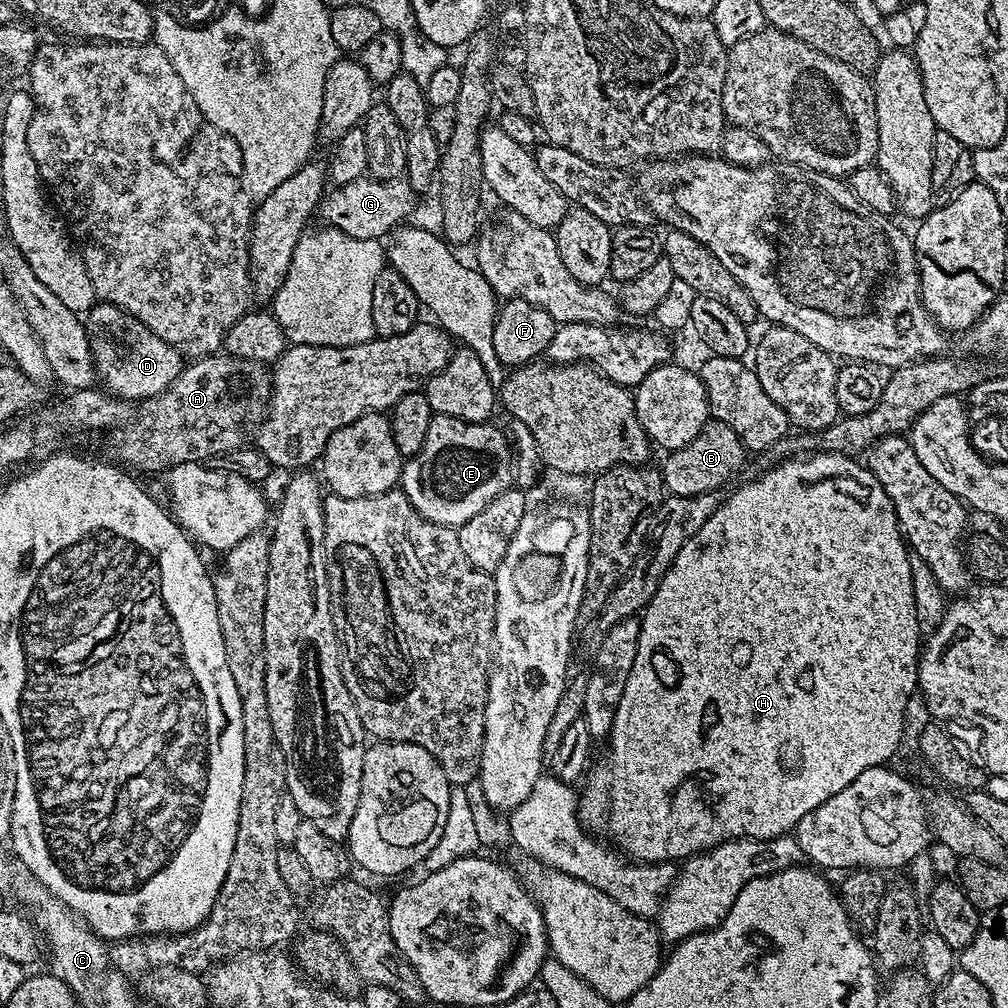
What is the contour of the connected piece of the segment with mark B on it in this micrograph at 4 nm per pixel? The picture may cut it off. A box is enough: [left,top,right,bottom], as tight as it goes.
[662,419,746,496]

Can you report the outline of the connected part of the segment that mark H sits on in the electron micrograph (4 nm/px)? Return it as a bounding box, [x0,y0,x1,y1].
[578,452,922,864]

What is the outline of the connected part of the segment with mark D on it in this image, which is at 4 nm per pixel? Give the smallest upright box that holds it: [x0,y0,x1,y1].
[86,302,180,402]

